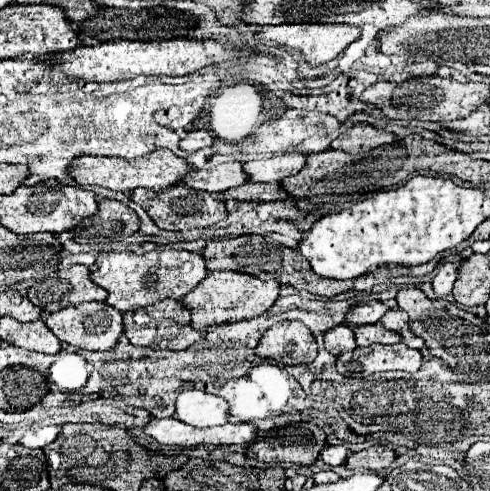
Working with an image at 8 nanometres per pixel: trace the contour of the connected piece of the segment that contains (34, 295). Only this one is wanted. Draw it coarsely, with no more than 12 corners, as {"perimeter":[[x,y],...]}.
{"perimeter":[[82,264],[38,280],[28,298],[44,312],[106,300]]}

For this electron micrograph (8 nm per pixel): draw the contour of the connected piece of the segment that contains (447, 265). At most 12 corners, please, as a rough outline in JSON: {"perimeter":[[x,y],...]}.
{"perimeter":[[452,262],[438,266],[432,286],[438,296],[452,292],[458,268]]}

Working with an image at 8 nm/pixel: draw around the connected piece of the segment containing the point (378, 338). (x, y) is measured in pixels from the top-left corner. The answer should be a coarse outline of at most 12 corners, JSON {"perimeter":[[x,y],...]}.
{"perimeter":[[378,324],[354,328],[360,348],[374,342],[398,344],[402,336]]}

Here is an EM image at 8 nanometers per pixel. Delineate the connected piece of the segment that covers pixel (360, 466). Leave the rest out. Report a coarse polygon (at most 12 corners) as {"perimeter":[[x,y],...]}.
{"perimeter":[[372,446],[346,458],[350,470],[384,470],[396,460],[388,446]]}

